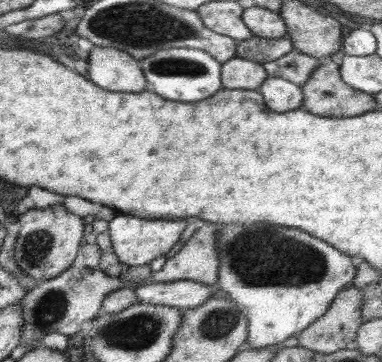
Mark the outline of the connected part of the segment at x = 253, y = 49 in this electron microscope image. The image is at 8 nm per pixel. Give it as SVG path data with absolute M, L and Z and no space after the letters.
M254 35L253 38L238 41L235 56L263 64L280 59L291 51L293 43L288 35L274 39Z

